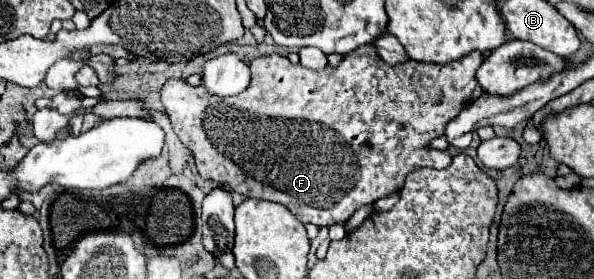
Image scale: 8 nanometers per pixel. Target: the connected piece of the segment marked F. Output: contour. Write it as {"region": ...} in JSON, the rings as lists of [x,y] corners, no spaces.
{"region":[[[363,45],[359,47],[359,51],[353,51],[349,55],[343,57],[343,61],[337,67],[323,67],[319,71],[307,69],[301,63],[293,65],[287,57],[279,55],[279,53],[271,53],[271,55],[263,55],[251,61],[251,85],[235,95],[235,97],[217,97],[211,95],[205,87],[193,87],[183,83],[181,79],[169,79],[165,81],[165,85],[159,89],[161,93],[161,103],[173,123],[175,133],[179,135],[181,143],[185,143],[197,163],[197,171],[203,179],[211,179],[219,185],[229,185],[233,191],[245,195],[245,197],[255,197],[255,199],[267,199],[267,201],[277,201],[281,205],[285,205],[287,209],[291,209],[297,219],[301,223],[315,223],[315,225],[333,225],[333,223],[345,223],[355,209],[359,209],[361,205],[367,203],[375,203],[377,199],[389,195],[395,189],[403,187],[405,177],[419,169],[419,167],[447,167],[451,163],[451,155],[445,151],[435,151],[435,149],[427,149],[427,143],[435,137],[441,137],[445,133],[445,127],[451,119],[455,119],[459,115],[459,111],[467,105],[471,105],[475,99],[479,99],[479,95],[483,93],[483,89],[479,87],[477,79],[475,79],[475,71],[481,67],[483,63],[483,53],[481,51],[471,51],[469,55],[461,57],[459,61],[453,63],[419,63],[419,61],[409,61],[409,63],[401,63],[401,65],[387,65],[383,63],[383,59],[379,59],[379,53],[375,51],[375,45]]]}

